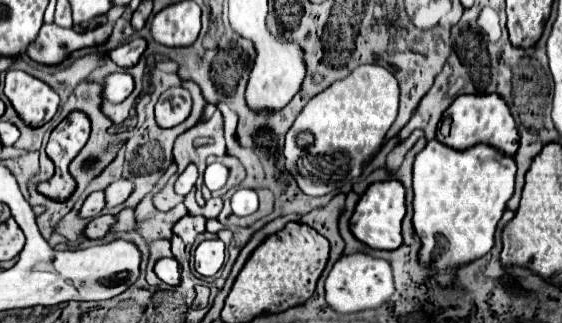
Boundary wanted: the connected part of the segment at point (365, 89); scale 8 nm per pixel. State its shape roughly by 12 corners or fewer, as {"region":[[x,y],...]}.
{"region":[[375,64],[311,98],[285,138],[309,196],[359,178],[397,116]]}

